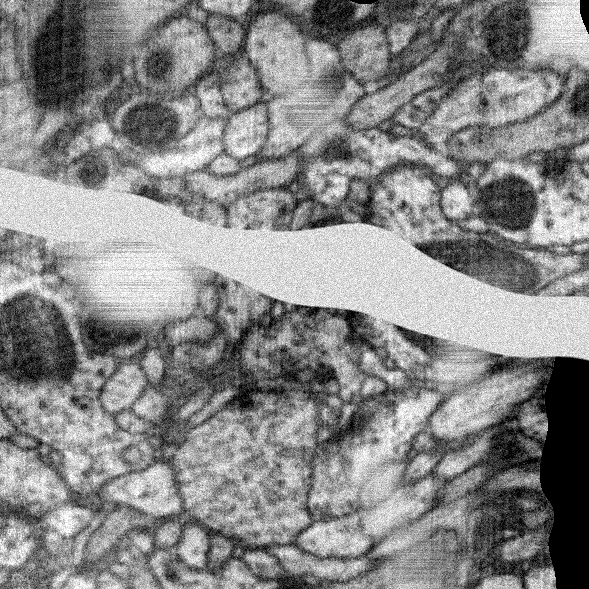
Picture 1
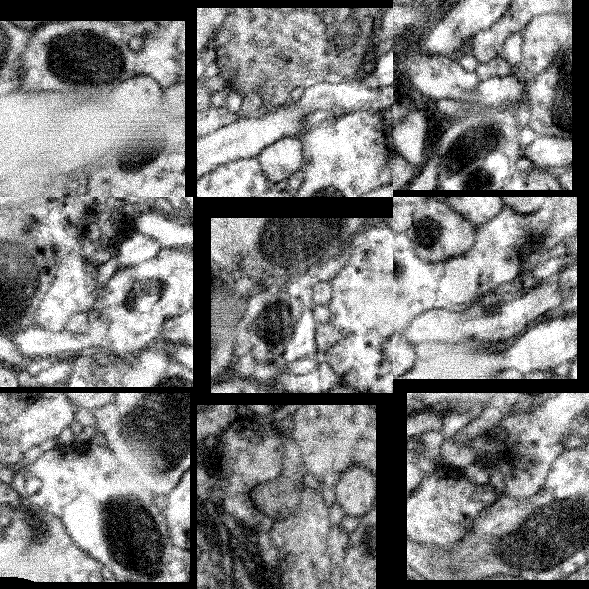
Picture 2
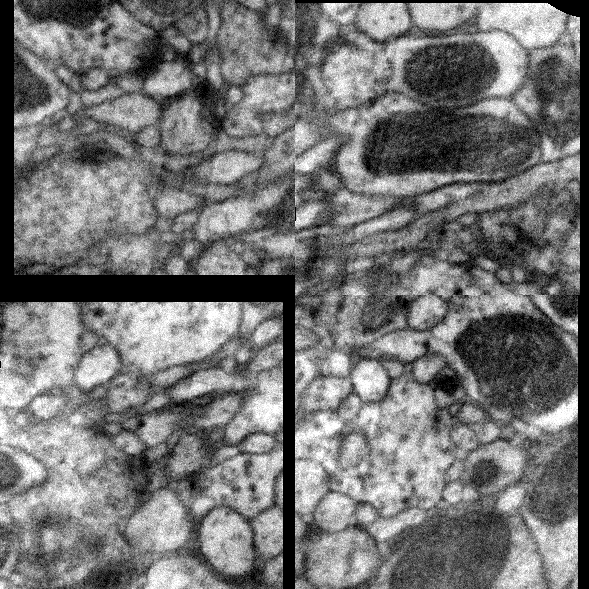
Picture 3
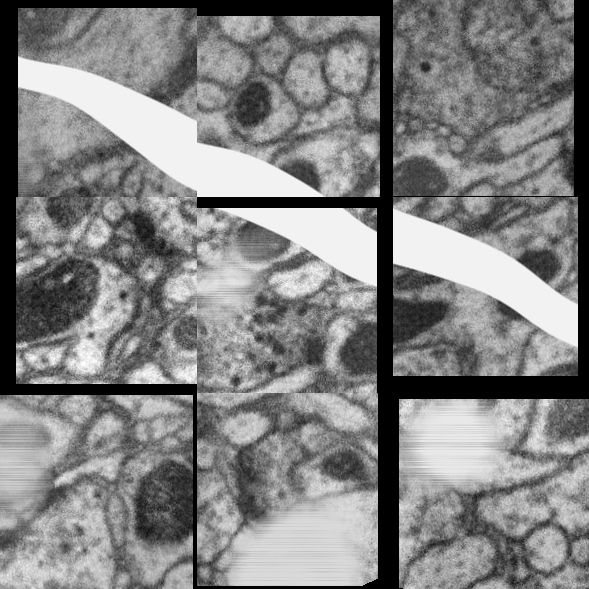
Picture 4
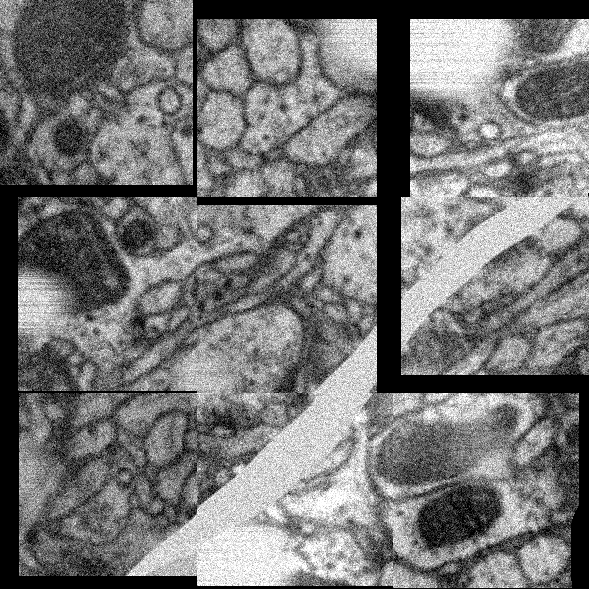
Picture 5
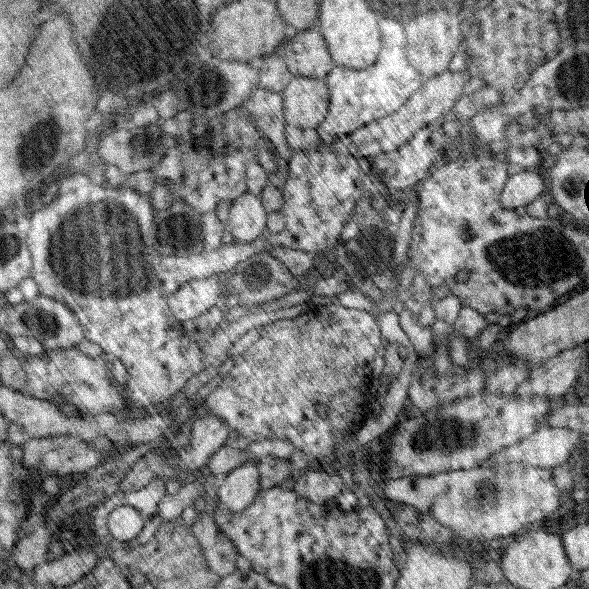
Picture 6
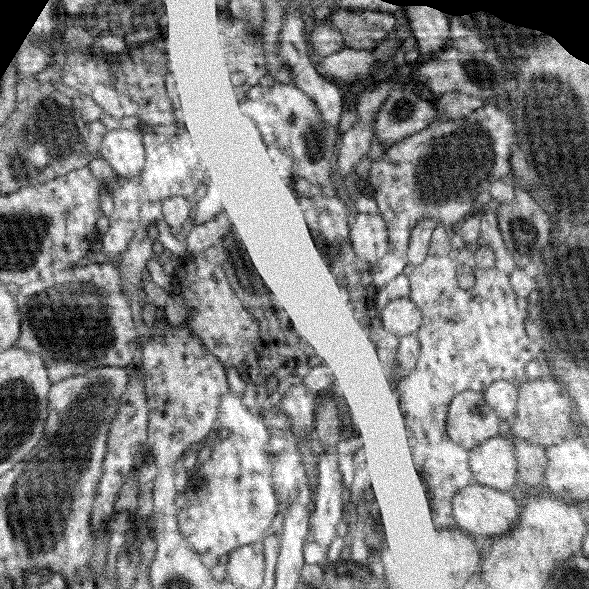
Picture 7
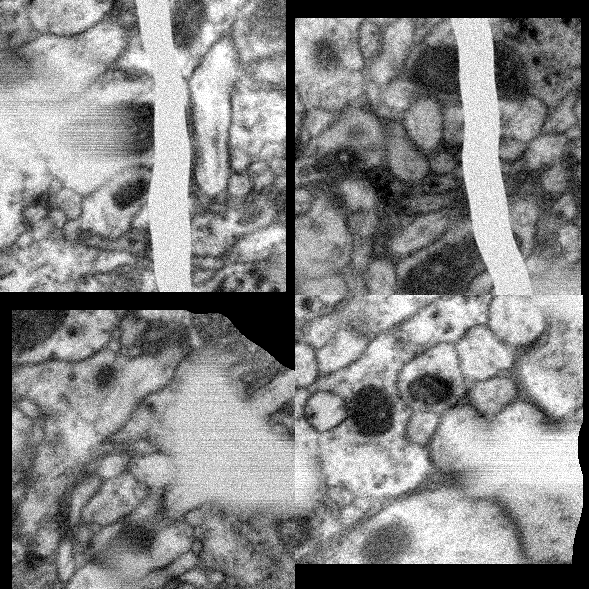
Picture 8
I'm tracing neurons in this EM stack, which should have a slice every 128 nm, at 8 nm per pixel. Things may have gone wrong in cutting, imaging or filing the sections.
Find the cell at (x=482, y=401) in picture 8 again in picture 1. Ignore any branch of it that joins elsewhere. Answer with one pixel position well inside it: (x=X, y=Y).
(x=224, y=32)

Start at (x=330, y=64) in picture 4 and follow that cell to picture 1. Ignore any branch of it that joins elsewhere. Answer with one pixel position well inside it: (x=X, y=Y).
(x=273, y=46)

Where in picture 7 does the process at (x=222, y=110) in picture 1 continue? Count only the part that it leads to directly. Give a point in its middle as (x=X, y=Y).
(x=500, y=397)

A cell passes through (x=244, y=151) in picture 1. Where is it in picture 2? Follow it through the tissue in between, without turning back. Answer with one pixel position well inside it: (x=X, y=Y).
(x=438, y=233)

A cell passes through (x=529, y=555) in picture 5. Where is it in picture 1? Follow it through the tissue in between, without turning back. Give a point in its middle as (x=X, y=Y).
(x=547, y=586)

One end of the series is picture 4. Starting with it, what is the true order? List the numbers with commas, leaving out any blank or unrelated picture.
4, 8, 2, 7, 3, 5, 6, 1

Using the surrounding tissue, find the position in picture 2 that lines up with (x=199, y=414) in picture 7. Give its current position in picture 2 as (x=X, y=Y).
(x=175, y=262)

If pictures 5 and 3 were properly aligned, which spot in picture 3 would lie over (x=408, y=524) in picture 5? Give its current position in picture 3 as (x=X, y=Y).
(x=509, y=78)

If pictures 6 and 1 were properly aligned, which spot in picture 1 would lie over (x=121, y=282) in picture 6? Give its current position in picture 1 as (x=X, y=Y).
(x=51, y=380)

